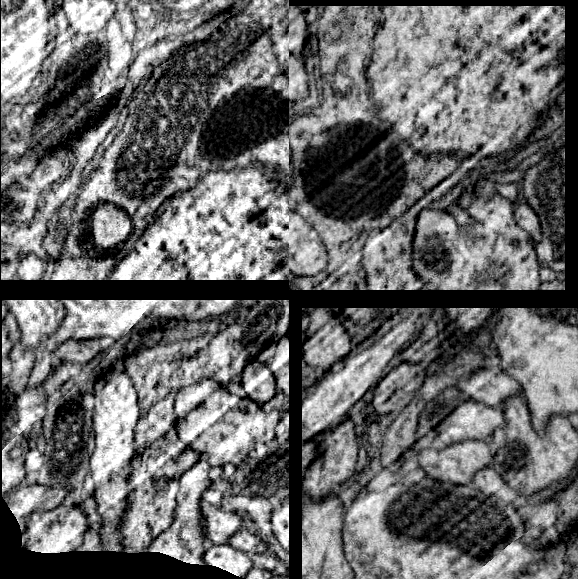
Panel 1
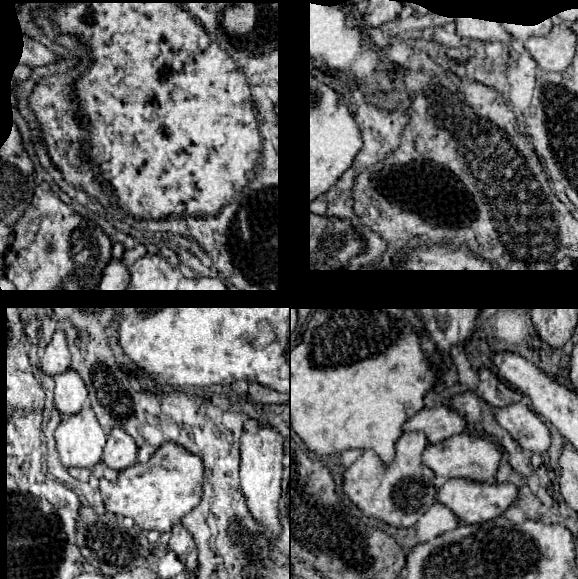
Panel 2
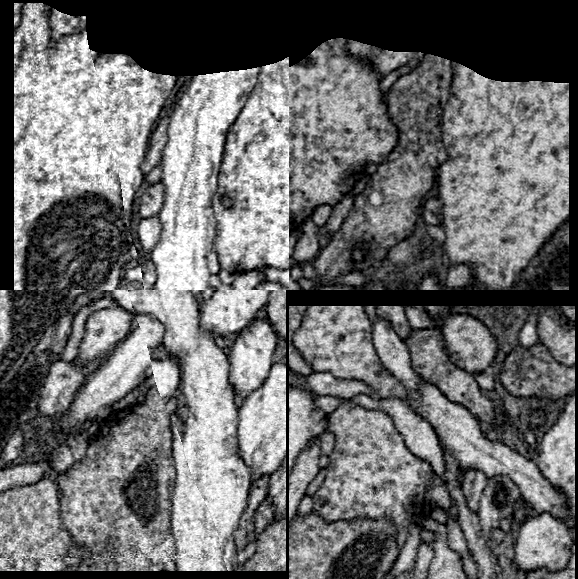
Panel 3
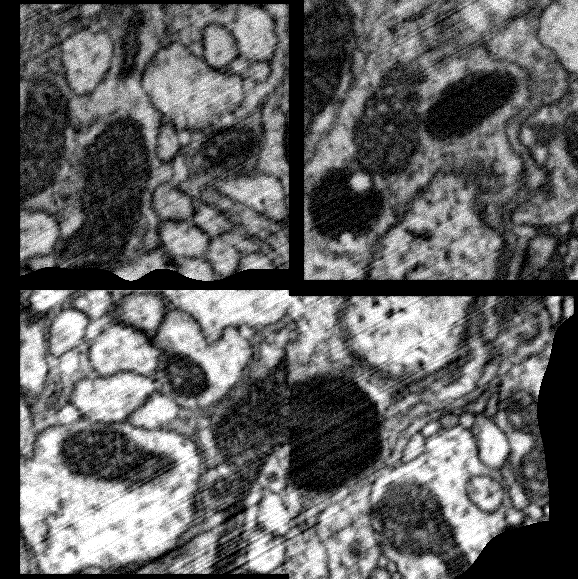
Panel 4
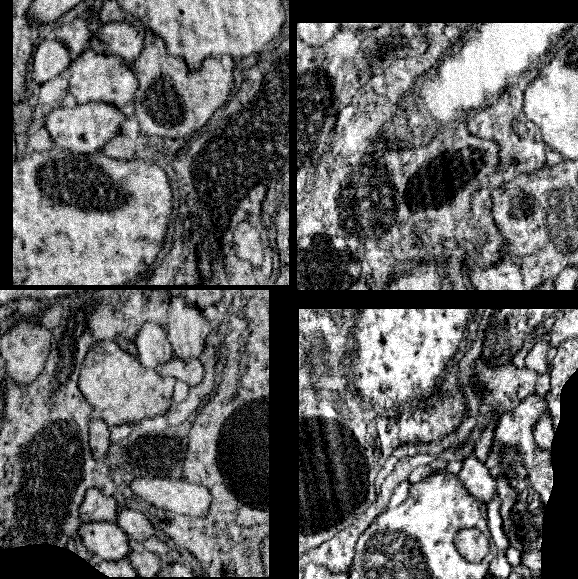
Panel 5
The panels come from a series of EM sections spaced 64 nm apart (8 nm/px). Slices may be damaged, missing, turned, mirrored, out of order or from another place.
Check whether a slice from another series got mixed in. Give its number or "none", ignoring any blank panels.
3

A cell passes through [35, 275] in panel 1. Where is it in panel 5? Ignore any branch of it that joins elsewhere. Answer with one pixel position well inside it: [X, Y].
[246, 244]

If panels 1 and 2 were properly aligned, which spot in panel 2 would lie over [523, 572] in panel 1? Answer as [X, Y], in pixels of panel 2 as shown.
[149, 348]

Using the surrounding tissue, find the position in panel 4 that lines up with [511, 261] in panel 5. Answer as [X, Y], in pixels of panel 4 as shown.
[533, 189]

